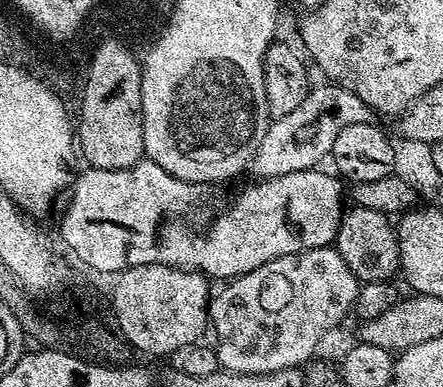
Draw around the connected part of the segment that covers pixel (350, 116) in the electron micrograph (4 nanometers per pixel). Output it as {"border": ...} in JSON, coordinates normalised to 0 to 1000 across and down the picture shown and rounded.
{"border":[[[727,209],[720,225],[718,217],[702,222],[686,261],[677,261],[677,271],[666,287],[612,315],[596,344],[596,364],[582,377],[571,411],[560,424],[562,439],[567,444],[573,439],[582,463],[612,463],[614,457],[641,457],[641,447],[668,447],[716,434],[725,424],[718,419],[747,398],[758,354],[765,351],[772,333],[783,331],[786,323],[799,323],[804,315],[837,315],[837,307],[835,274],[822,261],[813,261],[813,251],[804,251],[804,240],[765,225],[758,214]]]}

